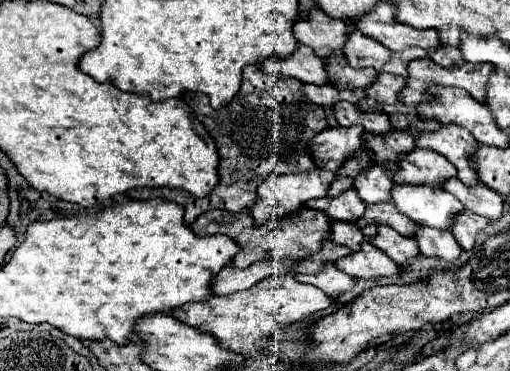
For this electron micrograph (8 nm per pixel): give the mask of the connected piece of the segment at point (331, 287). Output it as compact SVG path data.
M324 264L322 272L318 272L318 274L294 274L294 278L304 284L312 284L312 286L320 288L328 296L342 294L354 286L354 278L344 274L342 270L338 270L334 264Z

